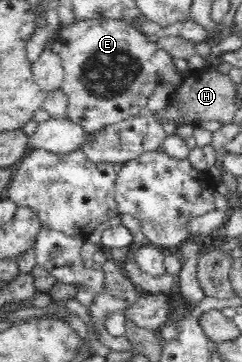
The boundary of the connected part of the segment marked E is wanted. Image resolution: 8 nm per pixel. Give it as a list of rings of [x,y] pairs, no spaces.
[[[119,20],[77,21],[61,29],[58,37],[51,42],[51,50],[62,61],[64,80],[60,90],[67,98],[66,118],[90,134],[118,121],[125,121],[146,110],[149,97],[159,83],[170,83],[174,89],[182,82],[185,73],[175,68],[170,53],[159,49],[155,42],[147,40],[147,35],[136,25],[125,25]]]

